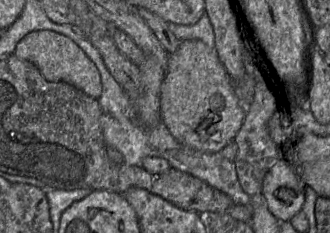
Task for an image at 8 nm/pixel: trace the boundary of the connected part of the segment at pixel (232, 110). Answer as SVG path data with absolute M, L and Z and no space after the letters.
M201 40L181 41L177 49L169 53L167 69L160 92L161 123L180 143L198 151L218 153L233 141L239 131L244 116L245 106L235 94L233 82L220 62L213 46Z

